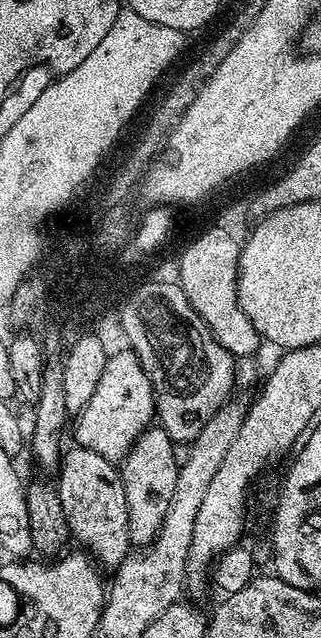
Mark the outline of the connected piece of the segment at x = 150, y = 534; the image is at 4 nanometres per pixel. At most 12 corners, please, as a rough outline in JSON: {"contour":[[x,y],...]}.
{"contour":[[160,426],[119,471],[133,546],[159,534],[179,482],[179,452]]}

